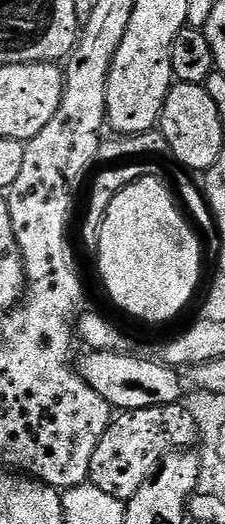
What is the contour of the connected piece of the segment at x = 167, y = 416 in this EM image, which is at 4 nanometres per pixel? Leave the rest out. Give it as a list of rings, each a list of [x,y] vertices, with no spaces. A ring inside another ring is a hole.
[[[178,404],[118,412],[109,422],[107,431],[103,431],[103,439],[99,439],[99,447],[95,447],[95,455],[91,455],[88,484],[127,503],[135,491],[143,487],[146,479],[157,472],[157,466],[170,451],[188,450],[192,446],[189,444],[197,441],[198,437],[195,420]]]

